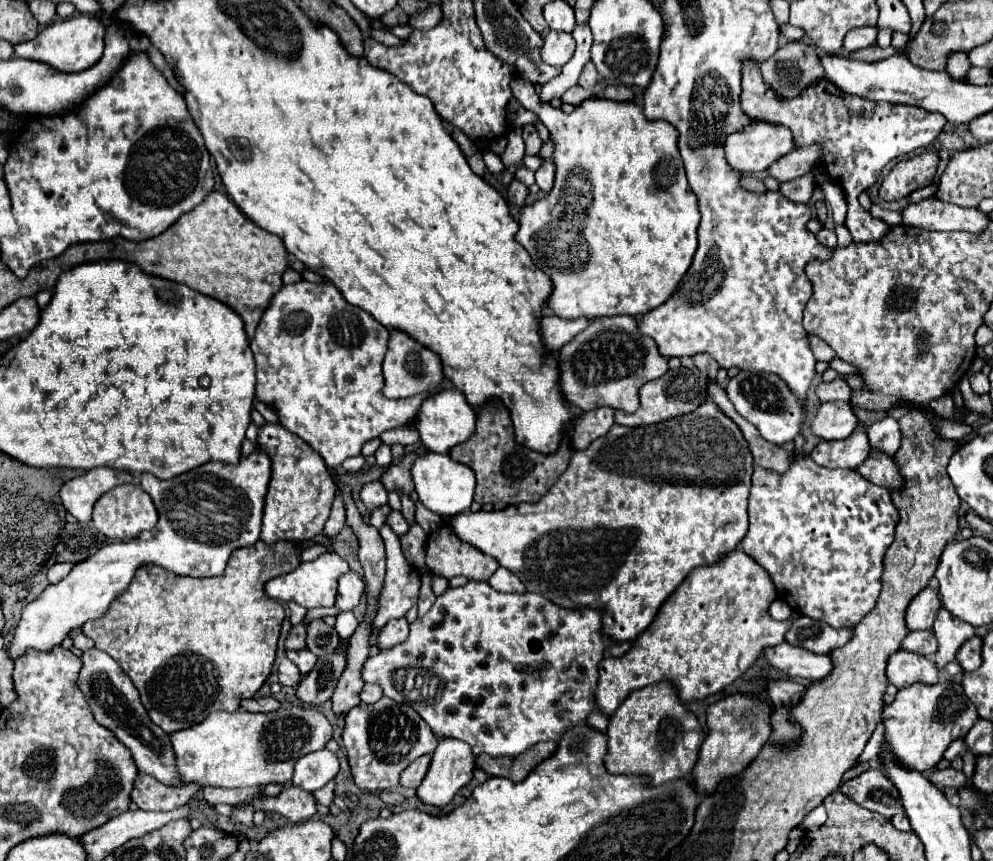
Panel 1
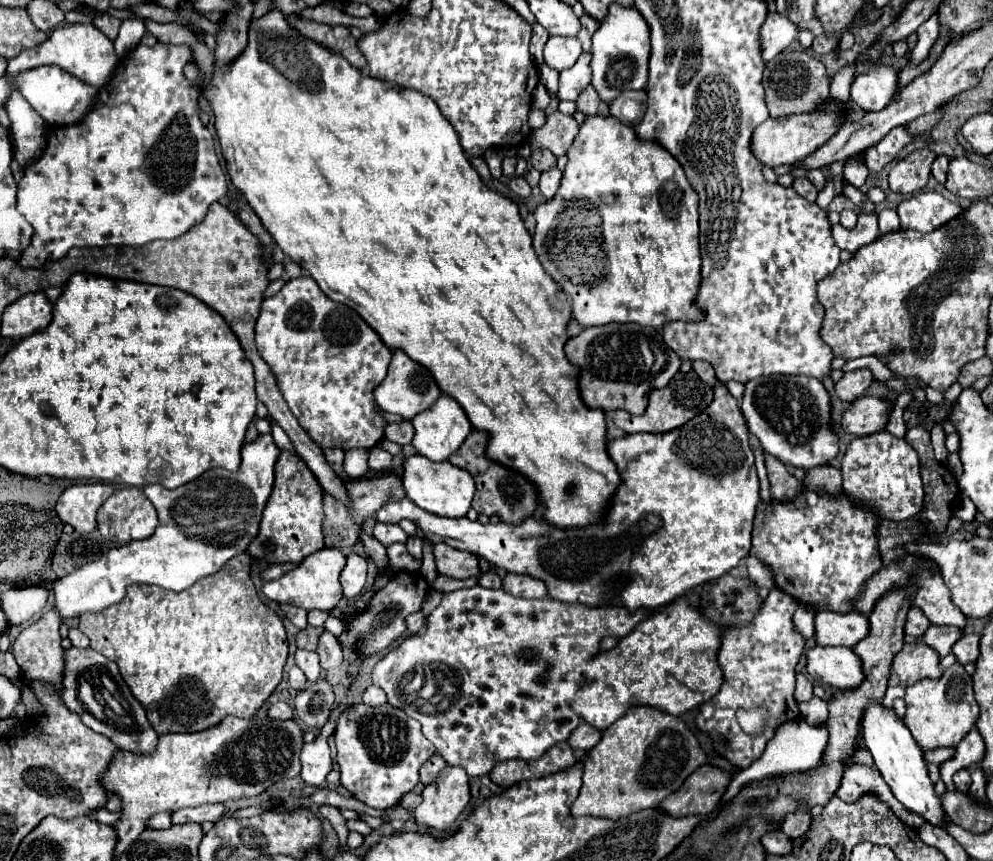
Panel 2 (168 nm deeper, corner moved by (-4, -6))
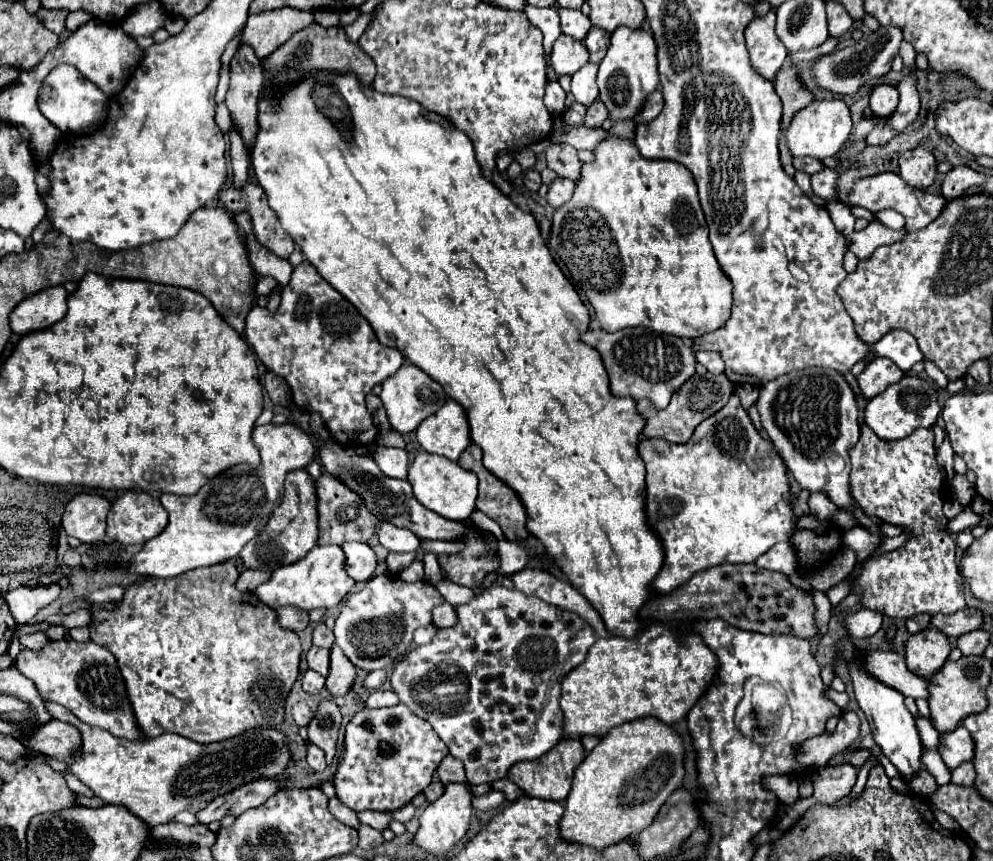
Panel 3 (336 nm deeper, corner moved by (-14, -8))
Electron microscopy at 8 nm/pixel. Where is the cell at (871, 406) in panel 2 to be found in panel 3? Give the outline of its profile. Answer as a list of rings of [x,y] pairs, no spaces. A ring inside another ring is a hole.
[[[905,375],[901,381],[887,387],[883,393],[873,397],[869,405],[865,407],[865,423],[887,441],[903,439],[911,435],[919,427],[933,427],[937,423],[937,417],[941,413],[939,401],[937,401],[937,387],[931,381],[919,379],[915,375]]]

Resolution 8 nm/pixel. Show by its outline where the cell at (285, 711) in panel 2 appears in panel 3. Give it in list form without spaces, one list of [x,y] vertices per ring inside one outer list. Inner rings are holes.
[[[297,703],[293,707],[293,719],[295,719],[295,723],[299,727],[305,727],[311,721],[311,717],[313,717],[313,711],[311,711],[311,707],[307,703]]]

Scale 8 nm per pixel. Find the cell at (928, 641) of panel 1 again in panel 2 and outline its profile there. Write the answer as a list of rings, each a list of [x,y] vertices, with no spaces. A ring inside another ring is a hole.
[[[931,625],[925,635],[921,637],[921,641],[925,641],[929,647],[933,647],[939,657],[945,657],[949,655],[951,647],[955,645],[955,641],[961,637],[961,631],[955,629],[955,627],[937,627],[937,625]]]

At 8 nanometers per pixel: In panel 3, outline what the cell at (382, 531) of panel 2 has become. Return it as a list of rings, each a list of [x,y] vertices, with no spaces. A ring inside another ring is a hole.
[[[381,523],[379,531],[377,531],[379,543],[387,549],[387,551],[395,551],[395,553],[407,553],[407,551],[417,551],[419,549],[419,539],[407,531],[407,529],[399,529],[391,523]]]

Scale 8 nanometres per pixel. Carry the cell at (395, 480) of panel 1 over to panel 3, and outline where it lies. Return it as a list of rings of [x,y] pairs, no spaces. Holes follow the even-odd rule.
[[[323,473],[315,481],[317,493],[317,513],[319,513],[319,545],[343,545],[347,541],[367,543],[377,527],[377,517],[367,511],[361,497],[357,497],[351,489],[347,489],[335,477]]]

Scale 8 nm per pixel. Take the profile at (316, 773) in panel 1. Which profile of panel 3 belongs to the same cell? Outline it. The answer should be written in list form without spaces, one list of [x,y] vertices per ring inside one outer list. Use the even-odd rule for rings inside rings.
[[[313,743],[307,745],[307,763],[313,771],[323,771],[325,769],[325,753]]]

